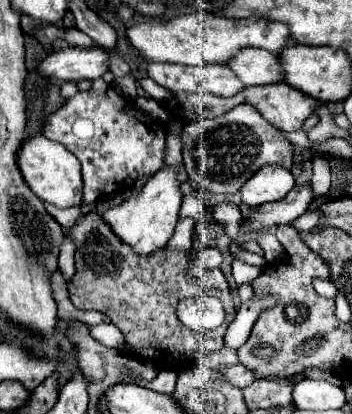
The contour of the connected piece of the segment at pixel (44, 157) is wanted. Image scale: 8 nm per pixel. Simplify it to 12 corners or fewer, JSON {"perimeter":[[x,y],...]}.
{"perimeter":[[42,135],[18,165],[28,187],[60,209],[82,203],[80,161]]}

